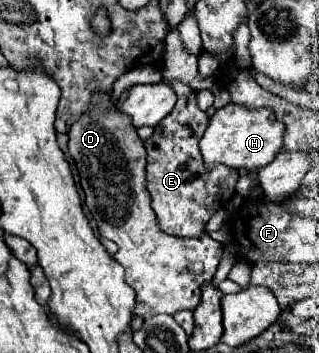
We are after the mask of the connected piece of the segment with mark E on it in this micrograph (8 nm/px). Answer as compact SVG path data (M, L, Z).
M177 79L171 81L169 85L177 93L177 103L175 103L173 111L155 127L155 133L151 135L151 139L145 141L147 187L149 187L149 193L153 197L153 211L157 213L161 231L175 235L175 237L199 237L201 233L205 233L207 221L233 199L239 173L235 169L225 167L225 165L205 165L203 163L203 157L199 153L199 139L203 137L209 119L197 105L197 95L195 95L197 91L191 89L187 83L177 81Z

